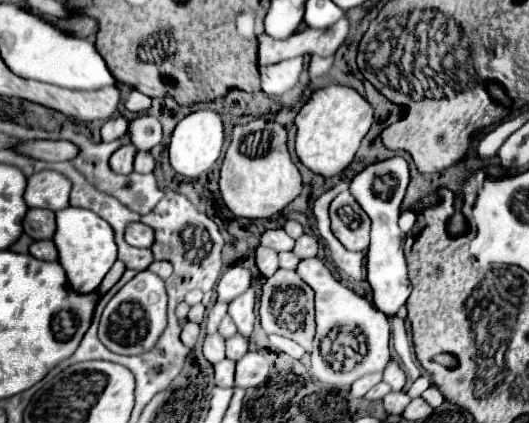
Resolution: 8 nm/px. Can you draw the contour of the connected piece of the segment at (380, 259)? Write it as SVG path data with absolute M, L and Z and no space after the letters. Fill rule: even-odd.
M392 157L386 161L374 163L350 181L350 191L354 191L356 201L366 211L366 215L372 219L372 239L370 239L370 247L368 247L368 255L366 255L368 283L374 291L374 305L386 315L396 315L412 291L412 285L410 285L408 273L406 273L406 259L404 259L406 235L398 227L400 203L402 203L406 187L408 187L408 163L404 157ZM384 175L390 175L396 181L396 187L392 189L392 195L388 199L380 199L378 193L374 191L374 179L384 177Z

